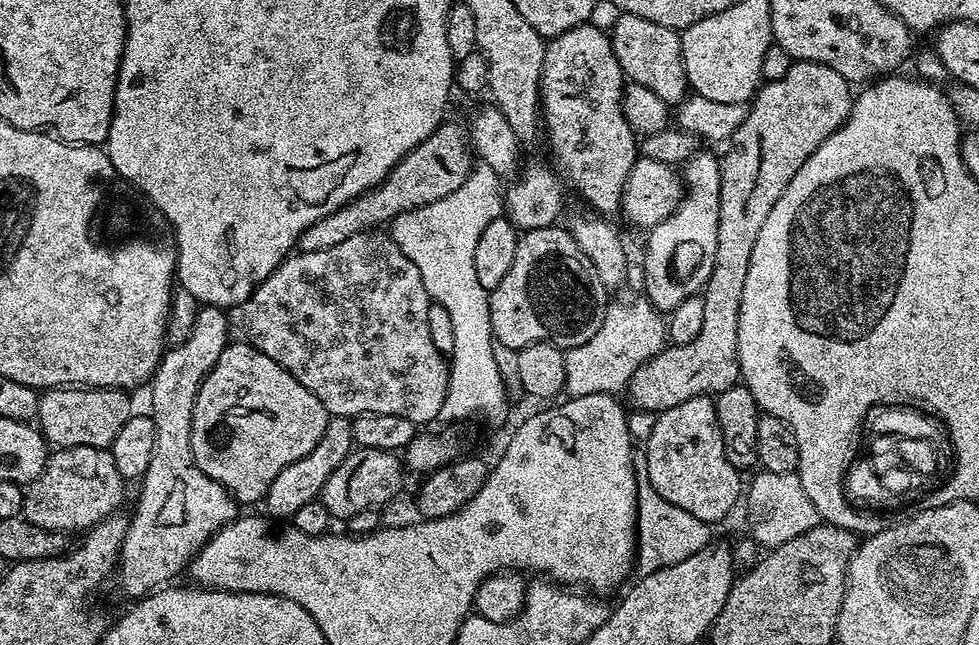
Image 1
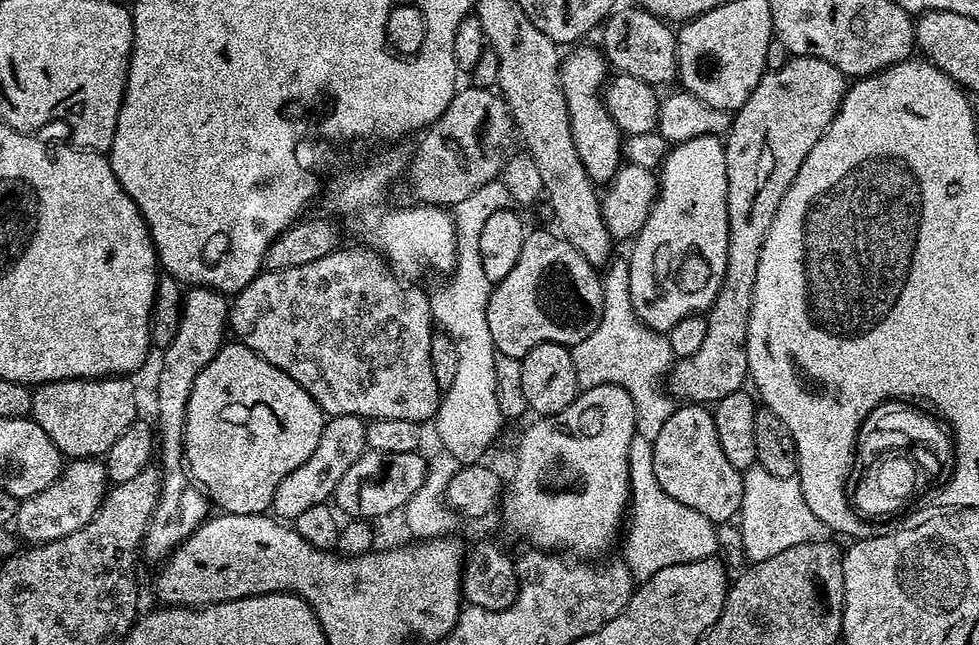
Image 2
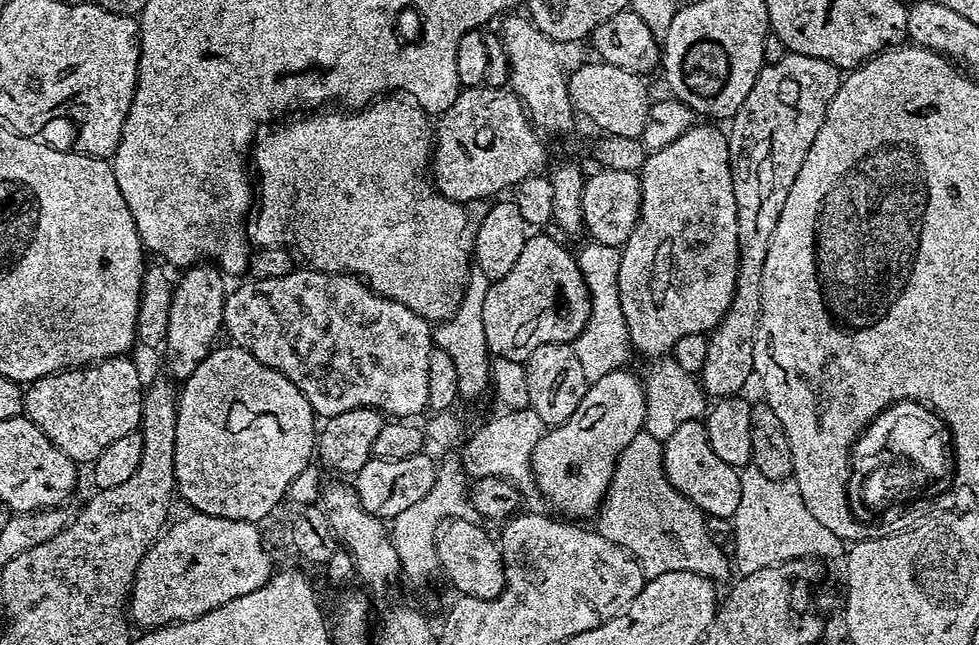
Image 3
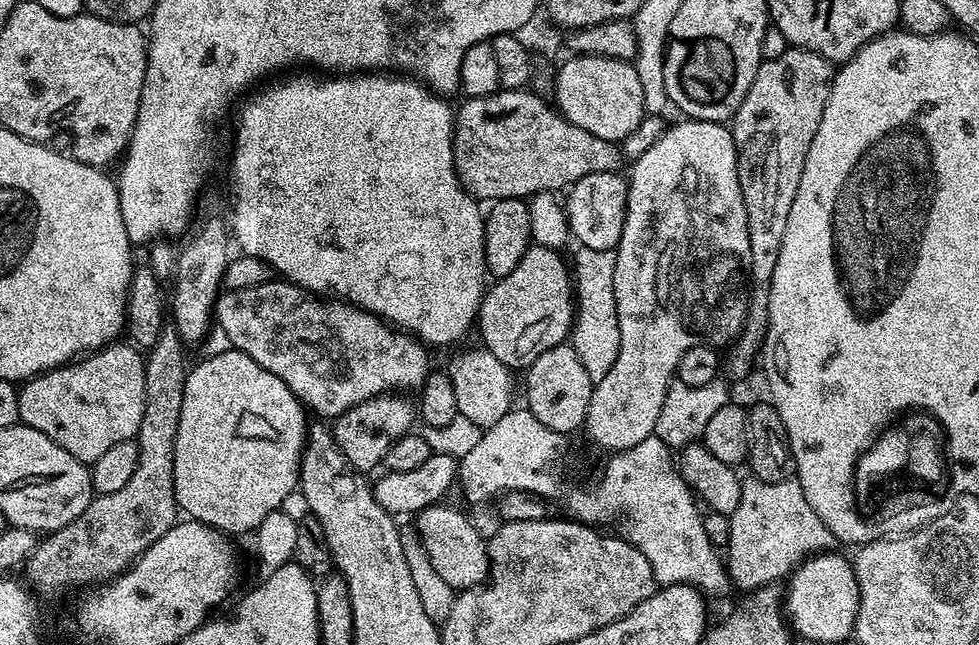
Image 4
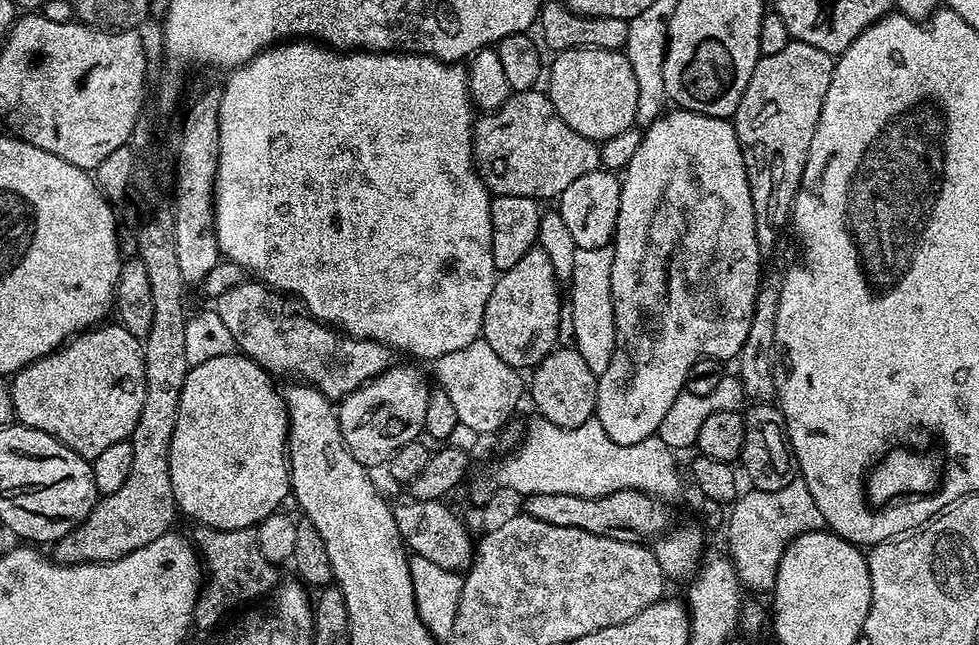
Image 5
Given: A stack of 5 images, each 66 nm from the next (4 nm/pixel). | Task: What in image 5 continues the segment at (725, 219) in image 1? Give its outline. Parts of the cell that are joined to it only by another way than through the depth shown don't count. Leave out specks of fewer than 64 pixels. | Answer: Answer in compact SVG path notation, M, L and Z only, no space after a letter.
M789 39L788 45L778 54L761 56L736 107L734 123L748 175L750 198L754 202L754 230L758 234L761 253L768 254L779 242L784 227L789 227L792 203L802 182L802 170L806 170L806 154L810 154L810 142L822 114L822 102L826 102L826 90L830 90L833 67L834 57L826 50Z

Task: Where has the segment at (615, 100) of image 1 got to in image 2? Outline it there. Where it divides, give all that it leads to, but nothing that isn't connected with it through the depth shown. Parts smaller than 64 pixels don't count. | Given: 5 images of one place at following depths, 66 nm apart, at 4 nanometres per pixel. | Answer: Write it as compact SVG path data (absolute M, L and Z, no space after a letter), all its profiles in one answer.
M576 46L571 49L572 52L563 57L561 66L560 66L560 85L562 86L562 90L564 91L564 97L566 98L566 106L568 107L568 121L570 122L570 134L574 138L574 146L578 152L578 158L582 160L582 166L586 168L586 174L589 176L592 181L594 181L597 185L604 186L607 185L609 180L614 178L614 174L618 169L622 167L622 133L620 131L620 127L616 125L614 122L614 118L610 118L610 114L608 113L608 107L604 104L604 97L602 95L602 89L605 87L606 81L610 76L610 65L607 60L604 59L603 51L599 47L593 46L593 48L580 48L584 46Z

